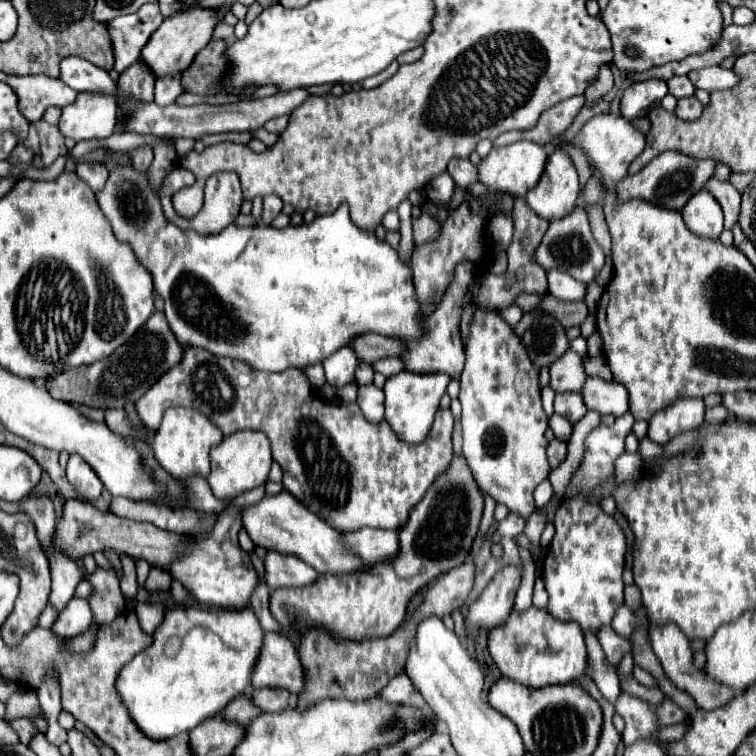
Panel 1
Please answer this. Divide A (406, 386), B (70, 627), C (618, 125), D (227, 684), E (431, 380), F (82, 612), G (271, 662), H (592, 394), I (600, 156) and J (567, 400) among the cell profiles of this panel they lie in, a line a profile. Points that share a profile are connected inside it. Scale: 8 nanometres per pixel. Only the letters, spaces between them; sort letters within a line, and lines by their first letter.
A E
B F
C I
D
G
H
J

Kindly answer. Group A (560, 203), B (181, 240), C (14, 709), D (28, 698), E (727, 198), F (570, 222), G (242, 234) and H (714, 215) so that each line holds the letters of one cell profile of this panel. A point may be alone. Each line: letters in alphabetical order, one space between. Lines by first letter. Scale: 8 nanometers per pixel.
A
B G
C D
E
F
H

